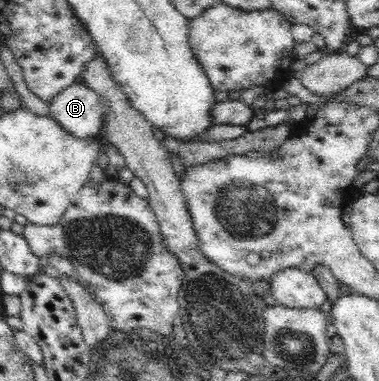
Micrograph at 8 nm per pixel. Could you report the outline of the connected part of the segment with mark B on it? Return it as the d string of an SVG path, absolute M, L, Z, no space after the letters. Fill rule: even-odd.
M73 84L58 93L53 101L50 101L48 116L63 128L79 139L102 138L105 109L97 92L85 84Z

